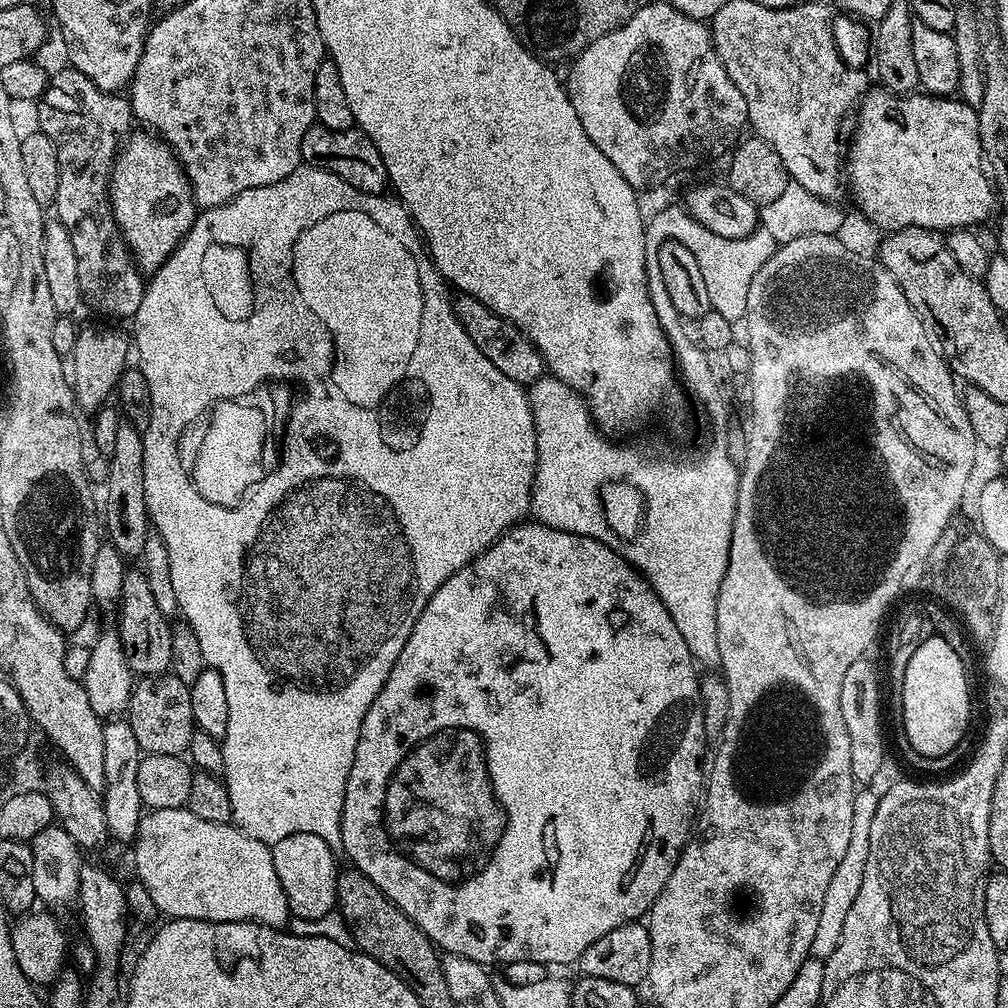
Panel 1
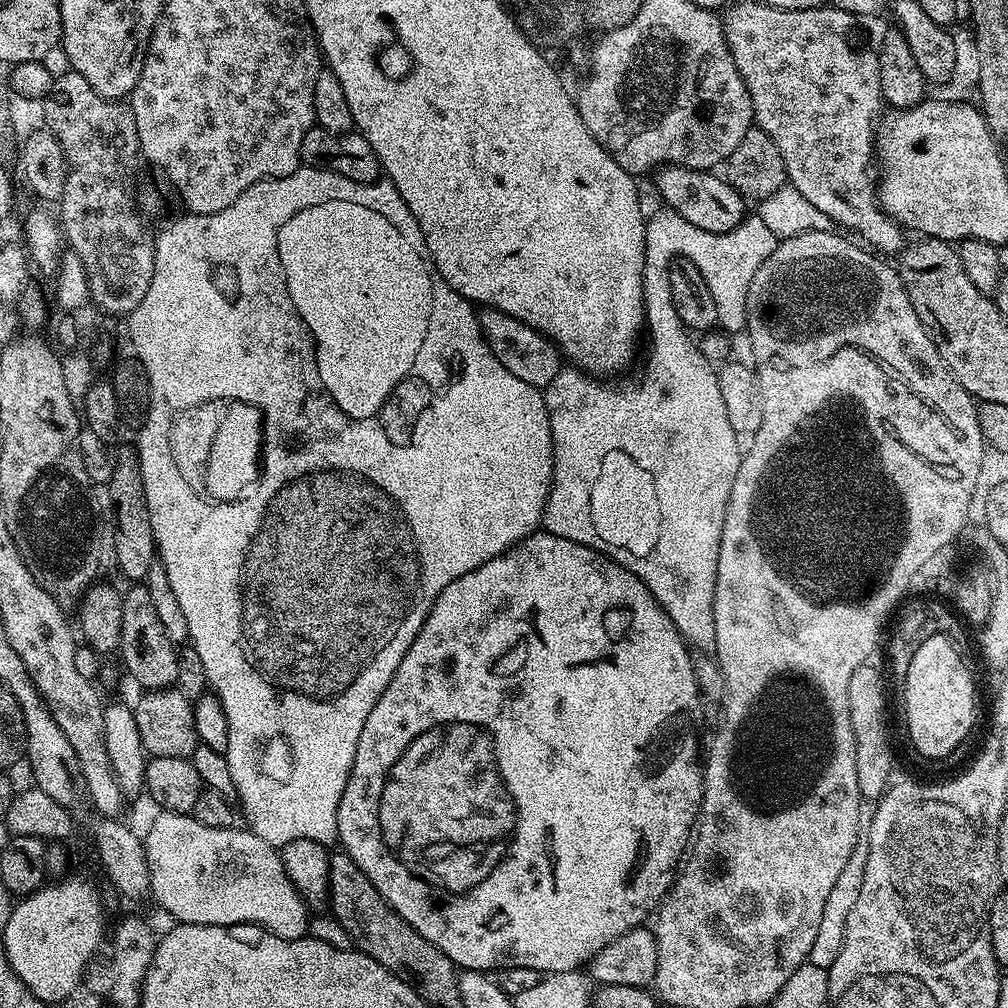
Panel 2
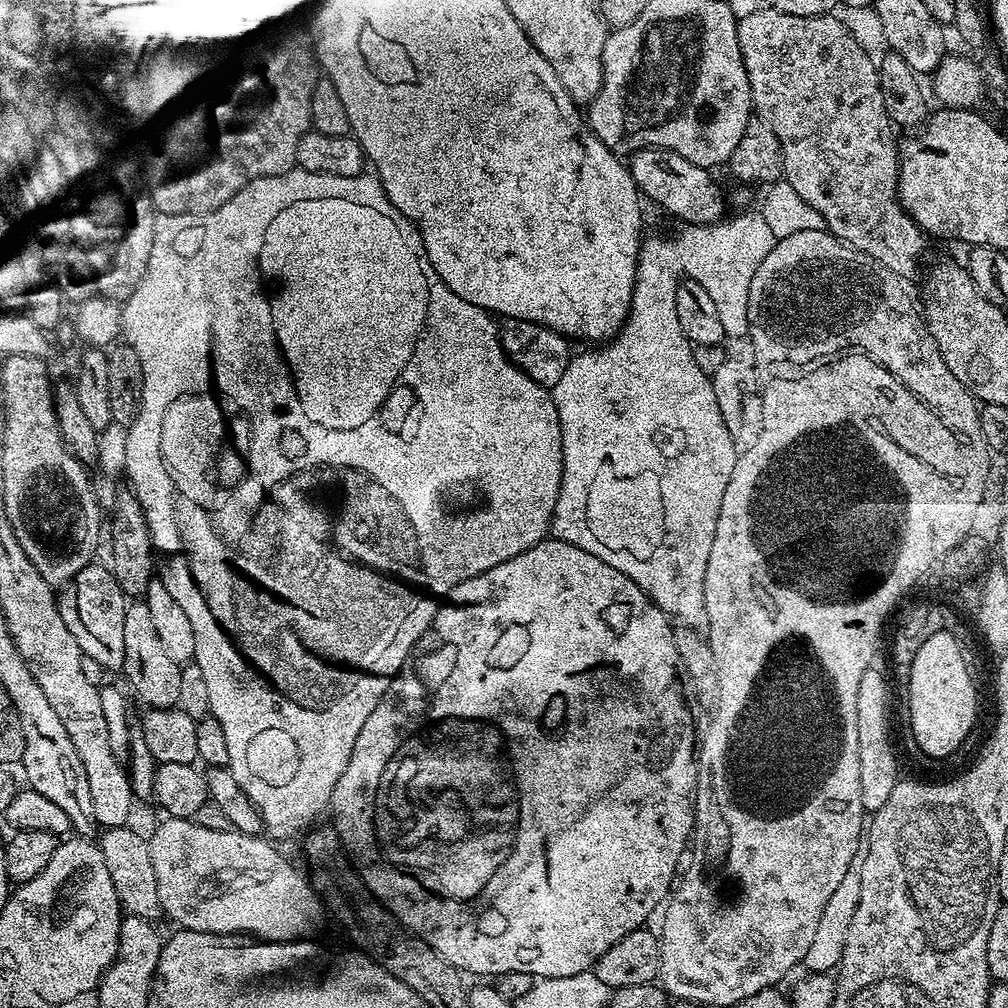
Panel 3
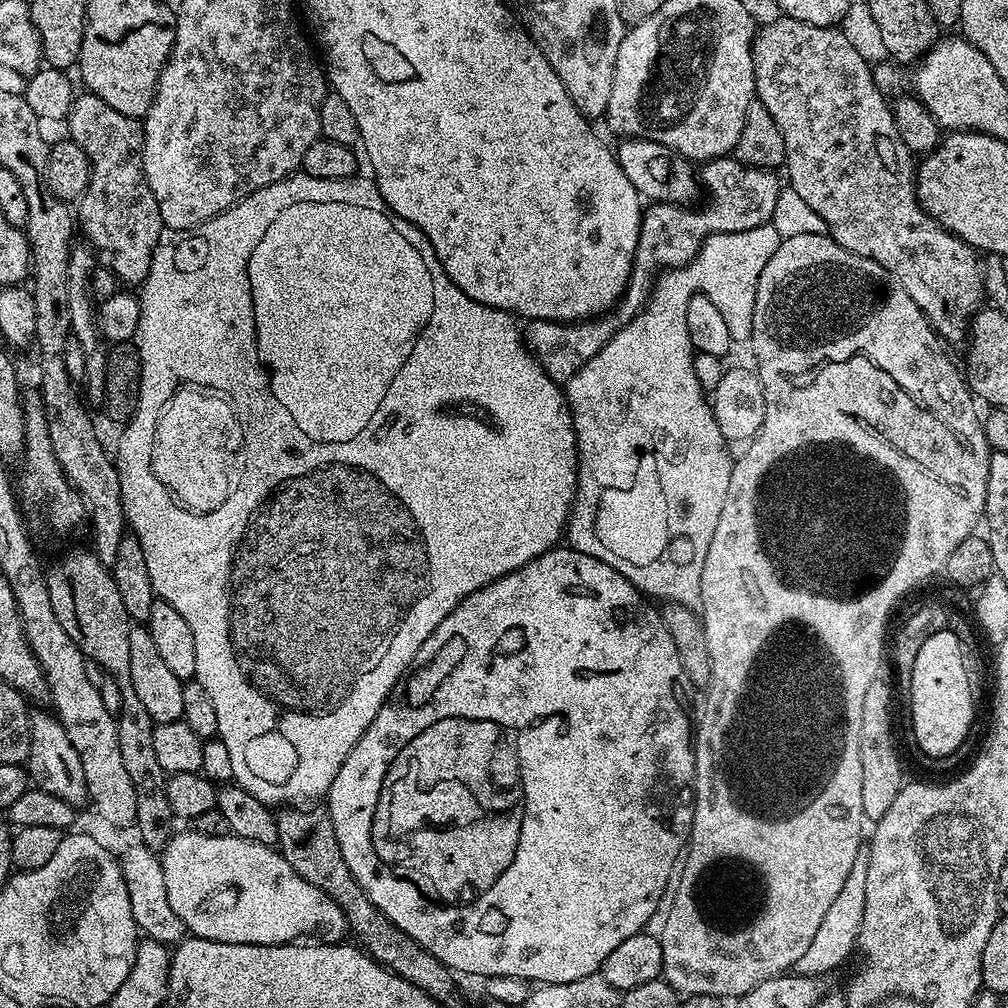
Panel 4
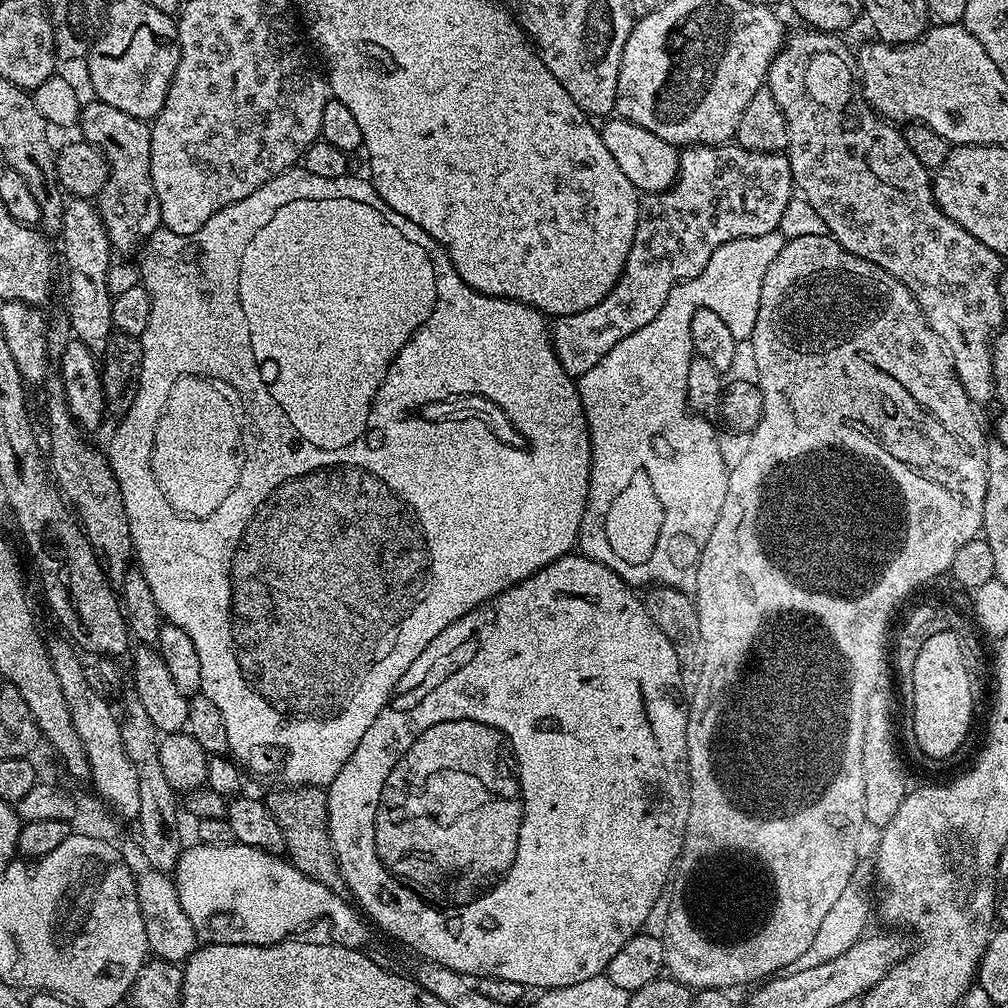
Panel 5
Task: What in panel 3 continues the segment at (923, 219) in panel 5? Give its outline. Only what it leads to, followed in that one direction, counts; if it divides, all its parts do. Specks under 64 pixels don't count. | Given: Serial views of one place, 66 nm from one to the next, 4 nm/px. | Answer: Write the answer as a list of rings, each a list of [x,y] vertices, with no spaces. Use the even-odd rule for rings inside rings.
[[[761,6],[757,12],[748,12],[739,17],[738,20],[738,46],[742,50],[742,62],[746,66],[746,78],[750,78],[750,94],[752,95],[752,106],[755,115],[778,138],[782,146],[784,155],[784,174],[783,179],[788,181],[790,186],[797,191],[798,197],[803,202],[809,203],[814,210],[825,219],[827,231],[831,232],[844,243],[856,248],[860,252],[873,256],[886,270],[890,270],[894,275],[901,278],[908,278],[908,275],[920,264],[920,255],[924,252],[924,240],[926,234],[910,218],[910,214],[900,204],[900,198],[897,196],[898,182],[900,181],[900,150],[898,147],[897,133],[894,131],[894,125],[886,114],[886,106],[882,98],[880,89],[880,73],[875,59],[868,57],[868,52],[848,33],[848,28],[842,21],[836,17],[836,14],[827,16],[799,16],[798,14],[782,14],[778,10]]]

